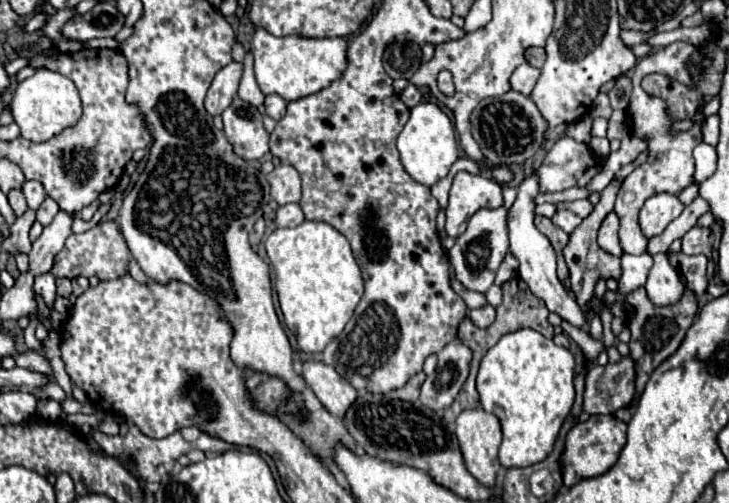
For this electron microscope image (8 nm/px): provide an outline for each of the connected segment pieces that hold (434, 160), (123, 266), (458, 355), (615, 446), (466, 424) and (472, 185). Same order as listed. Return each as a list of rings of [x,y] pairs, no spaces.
[[[418,103],[410,109],[410,119],[398,135],[398,153],[406,173],[422,183],[432,187],[442,177],[448,175],[452,163],[458,159],[458,145],[454,135],[454,125],[448,115],[436,103]]]
[[[100,221],[96,227],[88,229],[86,233],[80,235],[70,235],[66,239],[64,249],[56,255],[54,265],[50,273],[54,277],[98,277],[100,281],[110,281],[114,277],[122,277],[128,273],[128,261],[130,261],[130,251],[126,247],[126,241],[116,225],[116,221]]]
[[[454,339],[438,353],[438,367],[434,375],[428,375],[422,383],[420,403],[432,411],[442,411],[452,405],[454,397],[462,389],[462,383],[468,377],[468,365],[472,351]]]
[[[592,415],[586,423],[574,425],[566,435],[566,451],[562,453],[564,485],[572,487],[582,479],[606,473],[606,469],[610,469],[618,459],[618,453],[622,451],[624,443],[626,443],[626,423],[614,419],[612,415]]]
[[[476,407],[472,411],[462,411],[456,419],[456,437],[458,437],[458,443],[460,443],[460,451],[462,451],[466,469],[482,485],[494,487],[496,485],[496,473],[500,469],[500,461],[498,461],[498,447],[500,447],[500,441],[502,441],[500,421],[492,413],[486,413],[482,407]]]
[[[466,171],[456,173],[450,189],[450,201],[446,207],[446,233],[448,237],[458,237],[468,219],[478,209],[496,209],[502,205],[502,187],[480,175]]]

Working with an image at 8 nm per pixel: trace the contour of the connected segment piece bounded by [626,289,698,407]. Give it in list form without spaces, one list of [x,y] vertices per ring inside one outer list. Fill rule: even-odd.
[[[636,289],[634,293],[630,293],[626,297],[626,301],[634,307],[634,315],[628,321],[628,327],[632,331],[632,339],[628,341],[628,347],[630,347],[630,355],[636,361],[636,395],[634,395],[634,401],[628,407],[634,407],[638,403],[638,397],[640,397],[646,381],[650,379],[650,373],[666,357],[670,357],[680,347],[686,331],[694,323],[698,305],[696,305],[694,293],[690,289],[686,289],[684,295],[682,295],[682,299],[676,305],[670,305],[670,307],[658,307],[658,305],[654,305],[650,299],[646,299],[646,291],[644,289]]]

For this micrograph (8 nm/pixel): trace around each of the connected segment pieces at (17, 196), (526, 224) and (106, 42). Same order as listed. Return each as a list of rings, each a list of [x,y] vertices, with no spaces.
[[[20,189],[8,193],[8,203],[10,203],[10,207],[14,209],[16,217],[20,217],[20,215],[28,209],[28,205],[26,205],[26,197],[24,197],[24,193],[22,193]]]
[[[532,173],[528,175],[524,181],[520,181],[518,185],[518,195],[514,205],[508,209],[508,237],[510,237],[510,253],[516,257],[518,261],[518,275],[526,281],[526,285],[530,287],[530,291],[542,299],[546,303],[546,307],[554,313],[558,313],[564,321],[568,321],[574,327],[584,329],[592,317],[594,311],[582,311],[582,307],[576,303],[574,297],[568,297],[568,293],[564,291],[562,283],[556,277],[556,253],[548,241],[546,235],[542,235],[536,225],[534,225],[534,209],[536,209],[536,195],[538,195],[538,175]]]
[[[102,38],[90,40],[84,44],[84,47],[90,49],[100,48],[117,49],[119,45],[120,42],[116,41],[114,38]]]

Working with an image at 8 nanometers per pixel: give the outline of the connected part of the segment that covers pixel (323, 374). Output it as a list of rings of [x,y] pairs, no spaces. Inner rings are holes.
[[[304,361],[302,375],[328,413],[336,417],[344,417],[346,409],[356,401],[356,389],[326,363]]]

